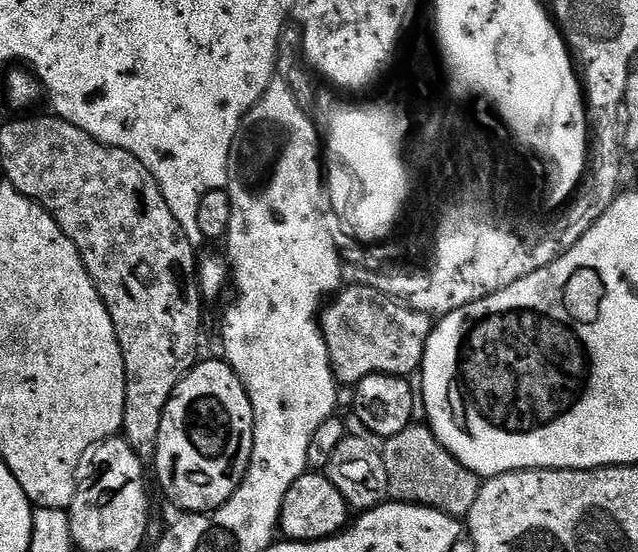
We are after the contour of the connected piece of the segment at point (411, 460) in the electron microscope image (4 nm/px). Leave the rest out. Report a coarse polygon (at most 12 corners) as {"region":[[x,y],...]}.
{"region":[[411,424],[380,453],[389,499],[459,520],[481,479]]}

